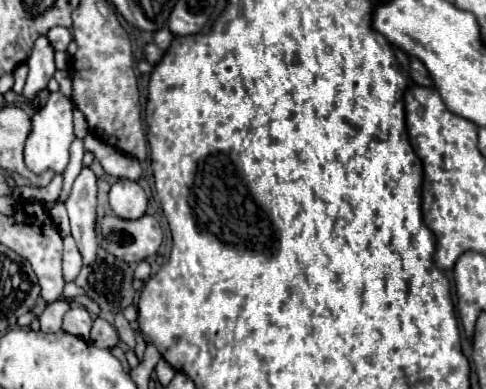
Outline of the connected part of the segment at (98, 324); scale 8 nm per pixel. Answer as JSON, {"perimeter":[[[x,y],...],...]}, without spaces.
{"perimeter":[[[96,319],[94,325],[92,325],[92,333],[90,333],[90,341],[98,347],[104,347],[104,349],[112,349],[118,345],[118,333],[114,329],[114,325],[110,325],[108,321],[104,319]]]}

